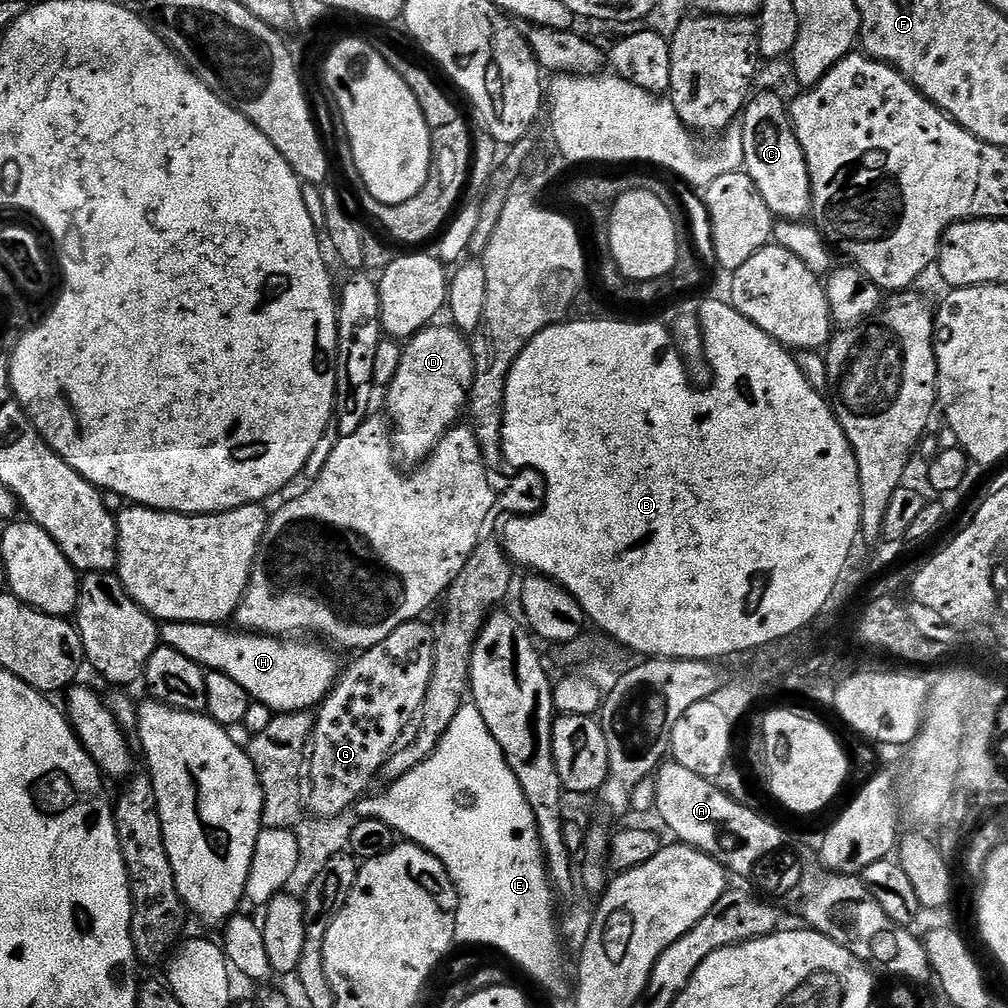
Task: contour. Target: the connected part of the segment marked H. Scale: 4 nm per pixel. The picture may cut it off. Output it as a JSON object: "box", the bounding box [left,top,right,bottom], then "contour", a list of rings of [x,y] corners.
{"box":[159,620,342,714],"contour":[[[170,620],[159,629],[159,639],[163,647],[178,650],[178,654],[190,658],[190,662],[199,664],[208,672],[221,672],[234,678],[234,682],[238,682],[255,703],[264,704],[276,714],[315,709],[328,697],[342,671],[342,663],[335,656],[337,653],[323,643],[308,638],[281,638],[247,630],[235,631],[218,624]]]}

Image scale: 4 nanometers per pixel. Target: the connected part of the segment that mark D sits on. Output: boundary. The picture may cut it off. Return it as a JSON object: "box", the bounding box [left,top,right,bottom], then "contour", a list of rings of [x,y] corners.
{"box":[386,326,476,465],"contour":[[[453,326],[436,327],[423,328],[403,345],[398,374],[386,389],[386,416],[394,433],[394,451],[405,465],[423,464],[445,434],[457,427],[456,419],[463,417],[468,407],[468,391],[476,373],[476,356],[468,345],[469,337]]]}

